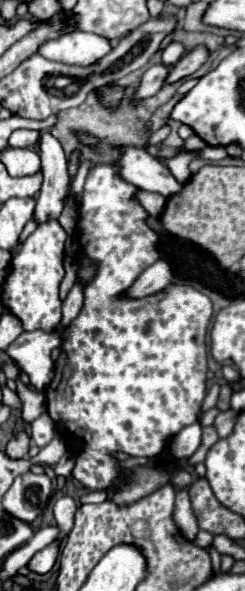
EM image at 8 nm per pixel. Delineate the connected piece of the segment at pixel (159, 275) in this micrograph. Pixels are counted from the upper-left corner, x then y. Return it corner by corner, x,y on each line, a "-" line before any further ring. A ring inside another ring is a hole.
158,260
156,264
148,266
136,282
124,292
126,298
144,298
156,292
162,292
172,282
172,268
166,260

